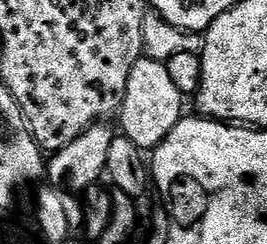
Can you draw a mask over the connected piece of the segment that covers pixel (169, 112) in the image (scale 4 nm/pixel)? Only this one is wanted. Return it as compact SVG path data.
M140 58L133 66L133 74L129 74L129 86L125 90L125 98L121 109L123 116L122 135L129 137L144 150L154 150L177 126L184 115L185 98L173 86L169 78L166 63L161 60Z

